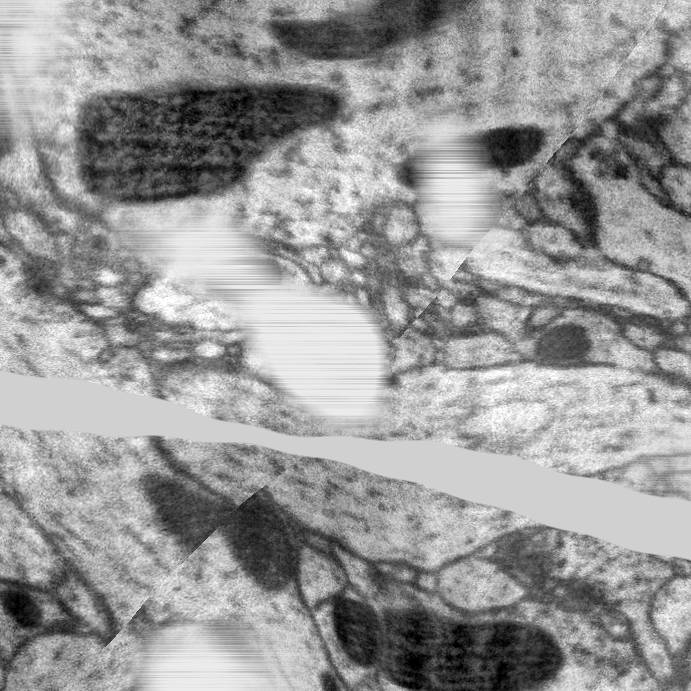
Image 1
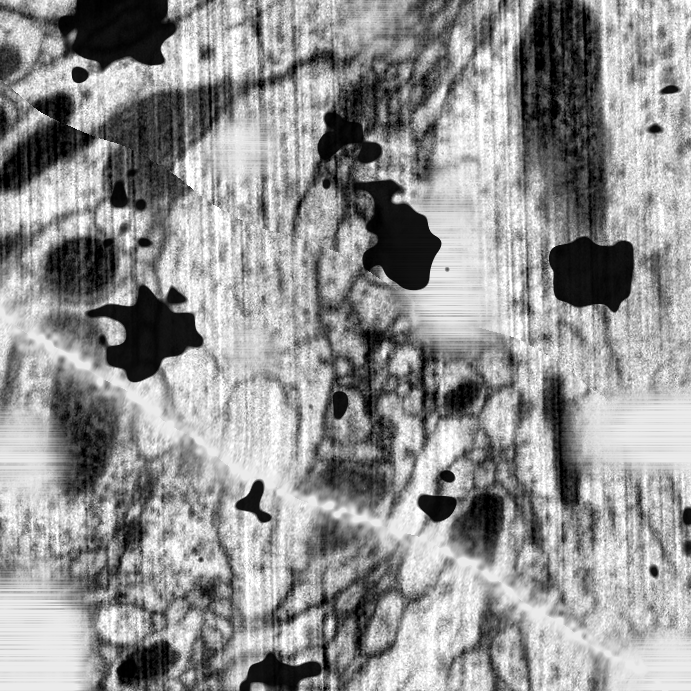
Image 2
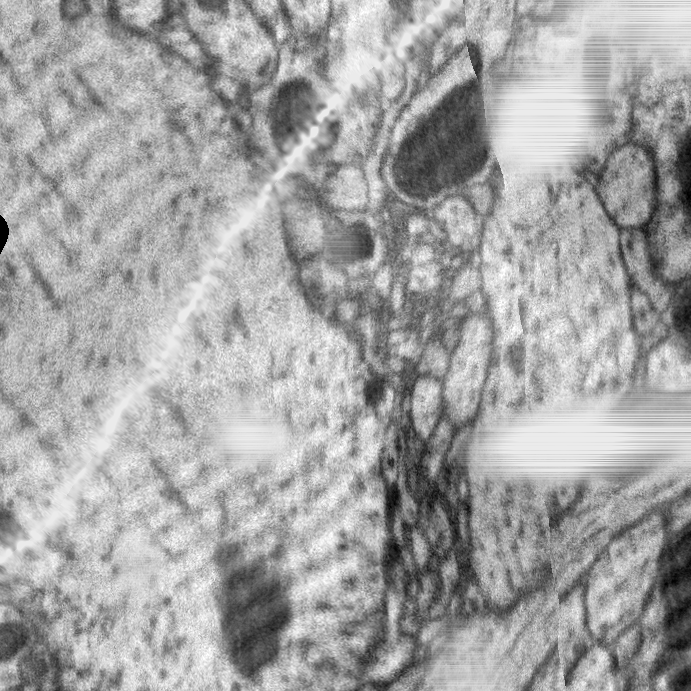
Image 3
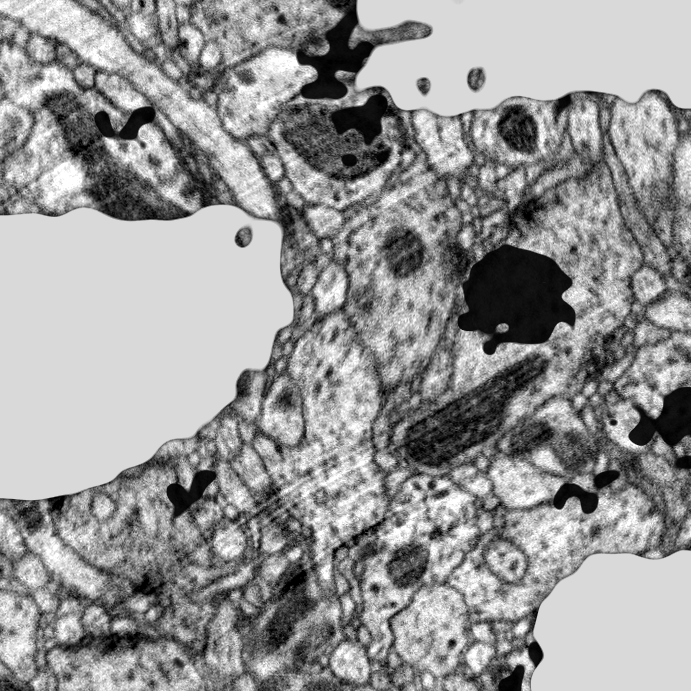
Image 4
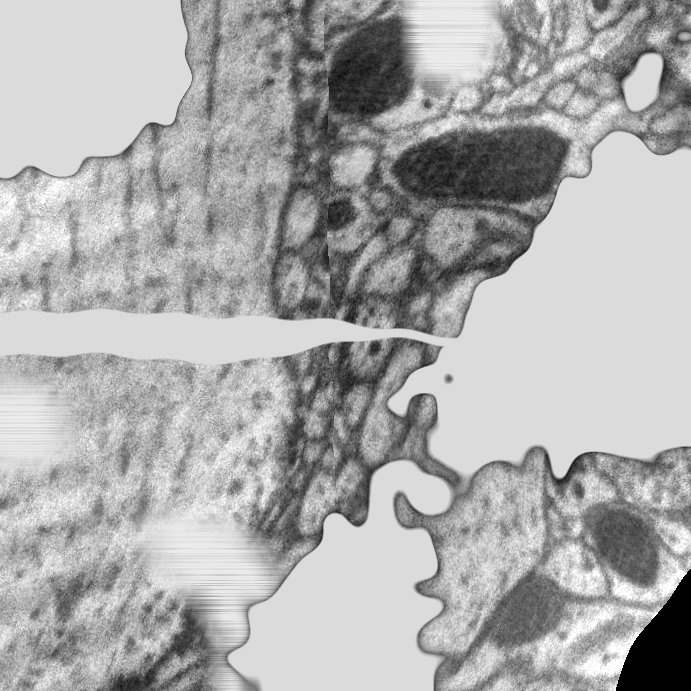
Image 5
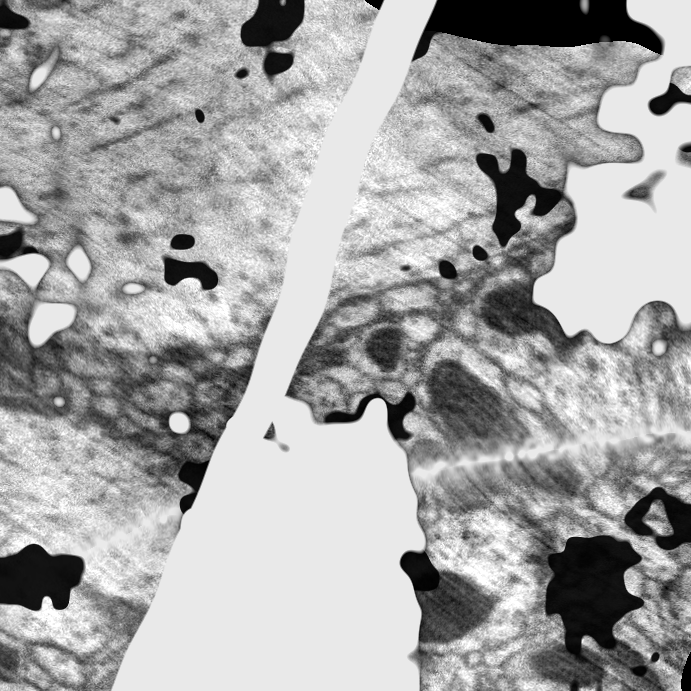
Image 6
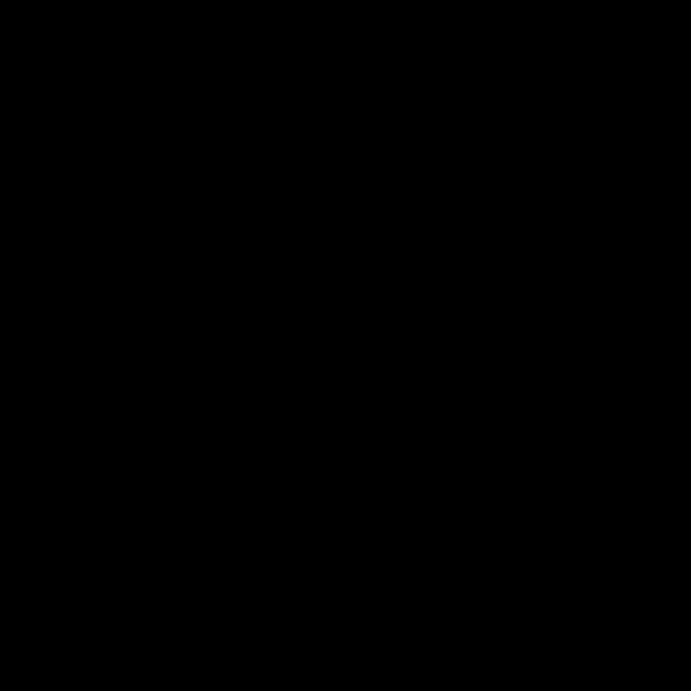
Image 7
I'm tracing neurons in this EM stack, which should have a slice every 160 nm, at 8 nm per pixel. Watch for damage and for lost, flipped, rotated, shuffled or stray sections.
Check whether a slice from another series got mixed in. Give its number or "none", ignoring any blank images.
4

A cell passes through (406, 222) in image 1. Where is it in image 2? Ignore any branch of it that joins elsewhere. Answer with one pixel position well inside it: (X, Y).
(493, 368)

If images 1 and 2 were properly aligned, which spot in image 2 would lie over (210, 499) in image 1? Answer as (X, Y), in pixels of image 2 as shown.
(209, 133)

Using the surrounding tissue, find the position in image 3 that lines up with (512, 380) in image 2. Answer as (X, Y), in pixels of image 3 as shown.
(289, 277)

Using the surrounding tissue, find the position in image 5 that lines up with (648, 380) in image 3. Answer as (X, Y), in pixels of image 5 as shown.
(544, 559)

